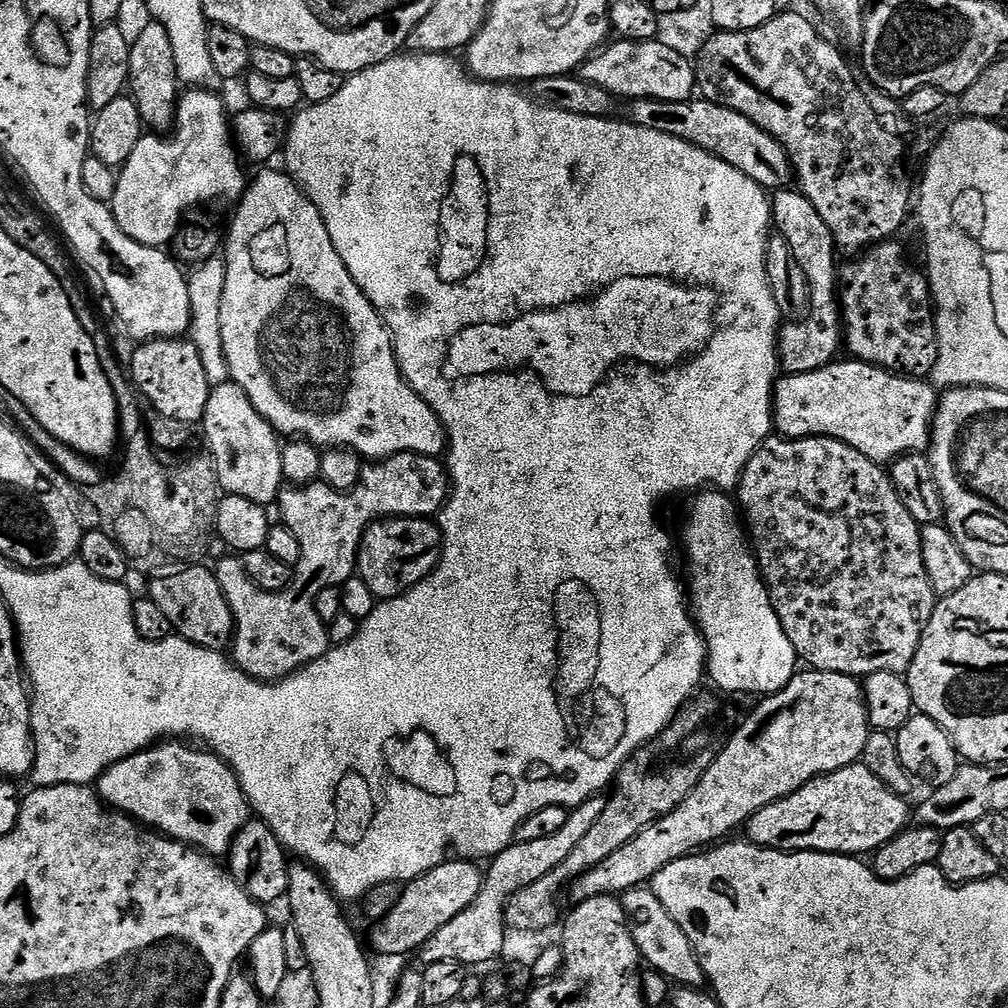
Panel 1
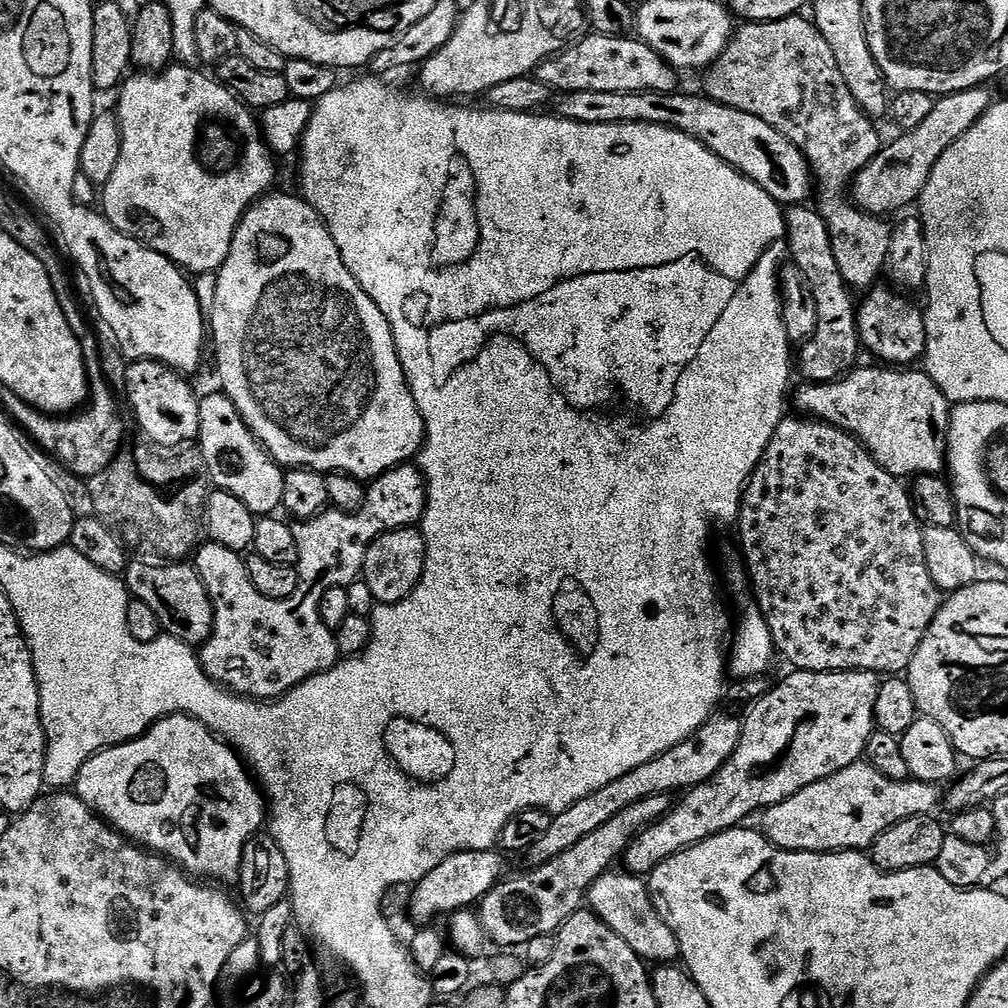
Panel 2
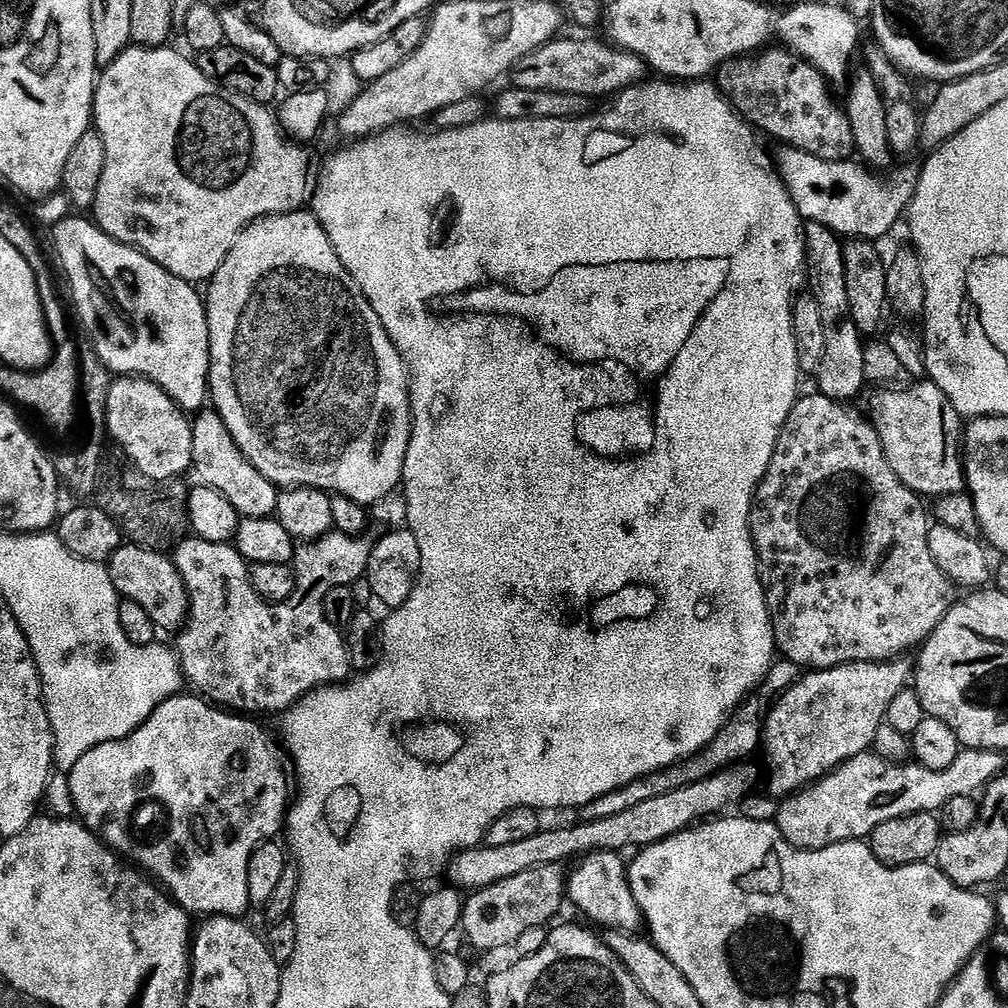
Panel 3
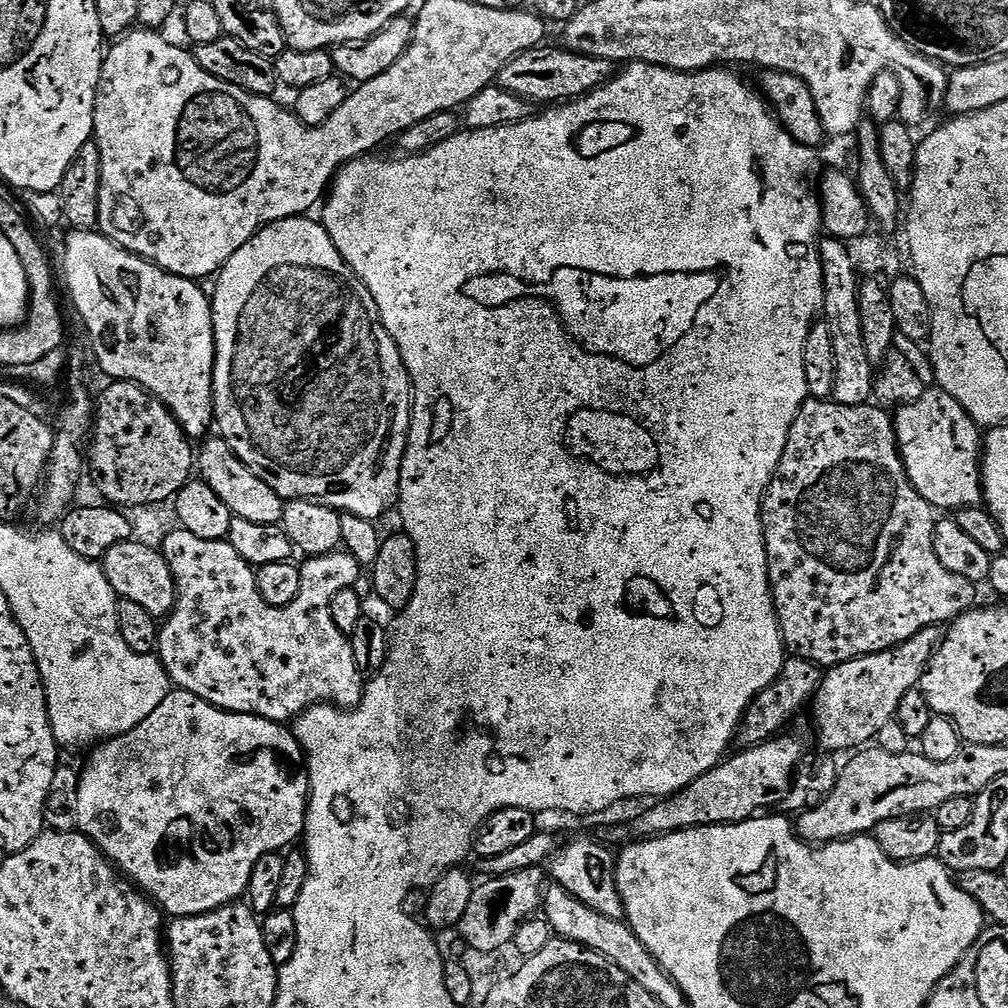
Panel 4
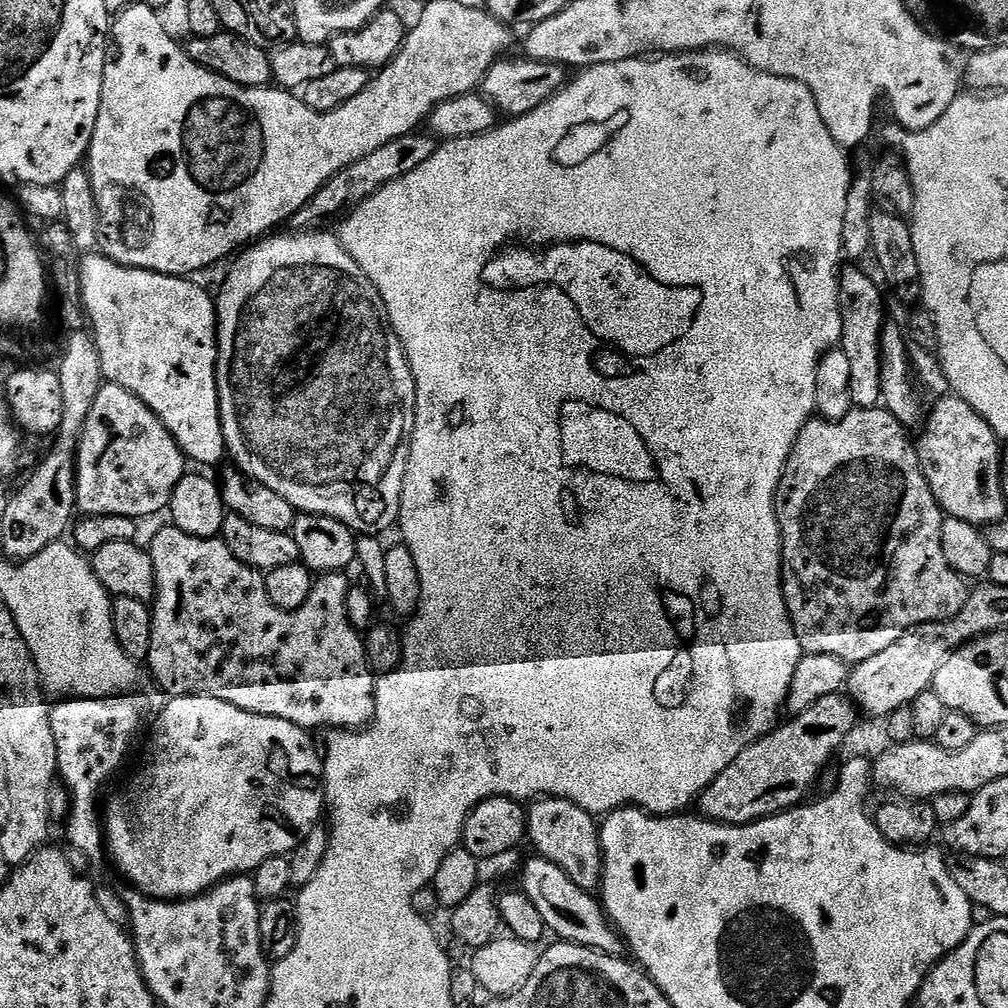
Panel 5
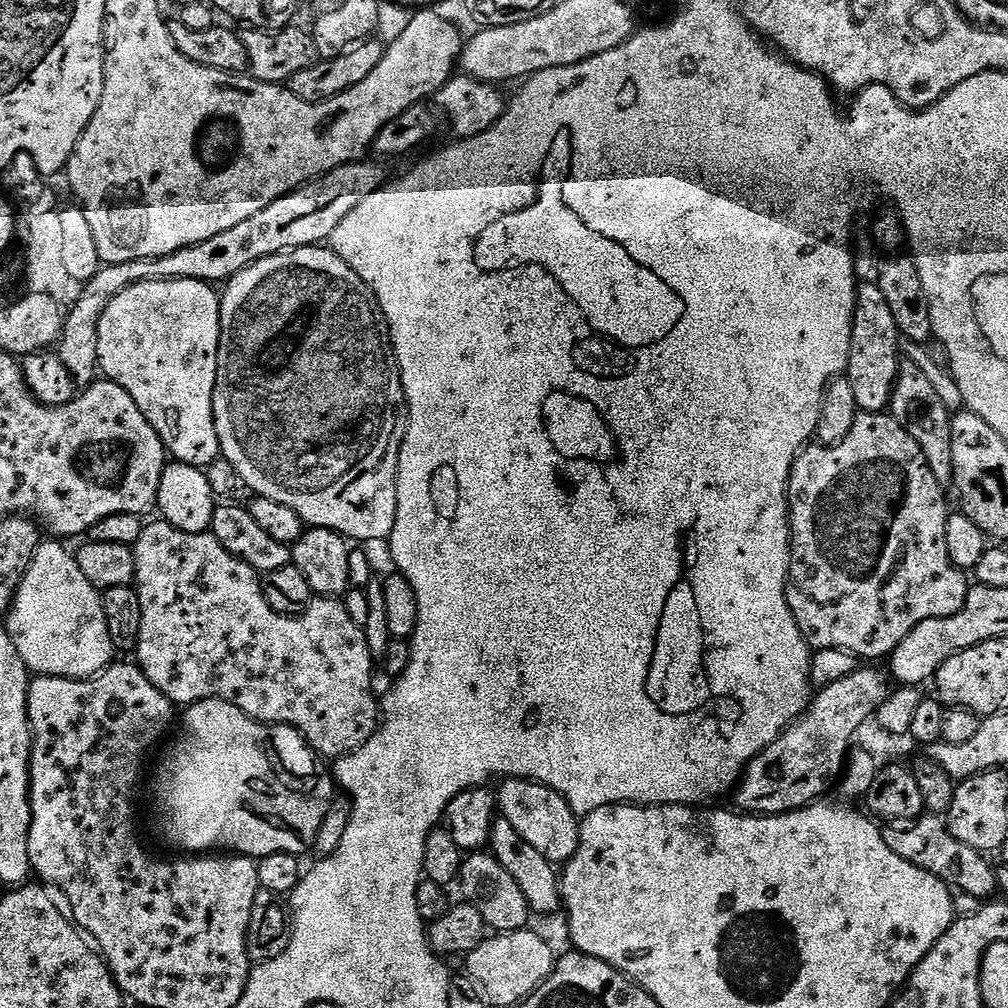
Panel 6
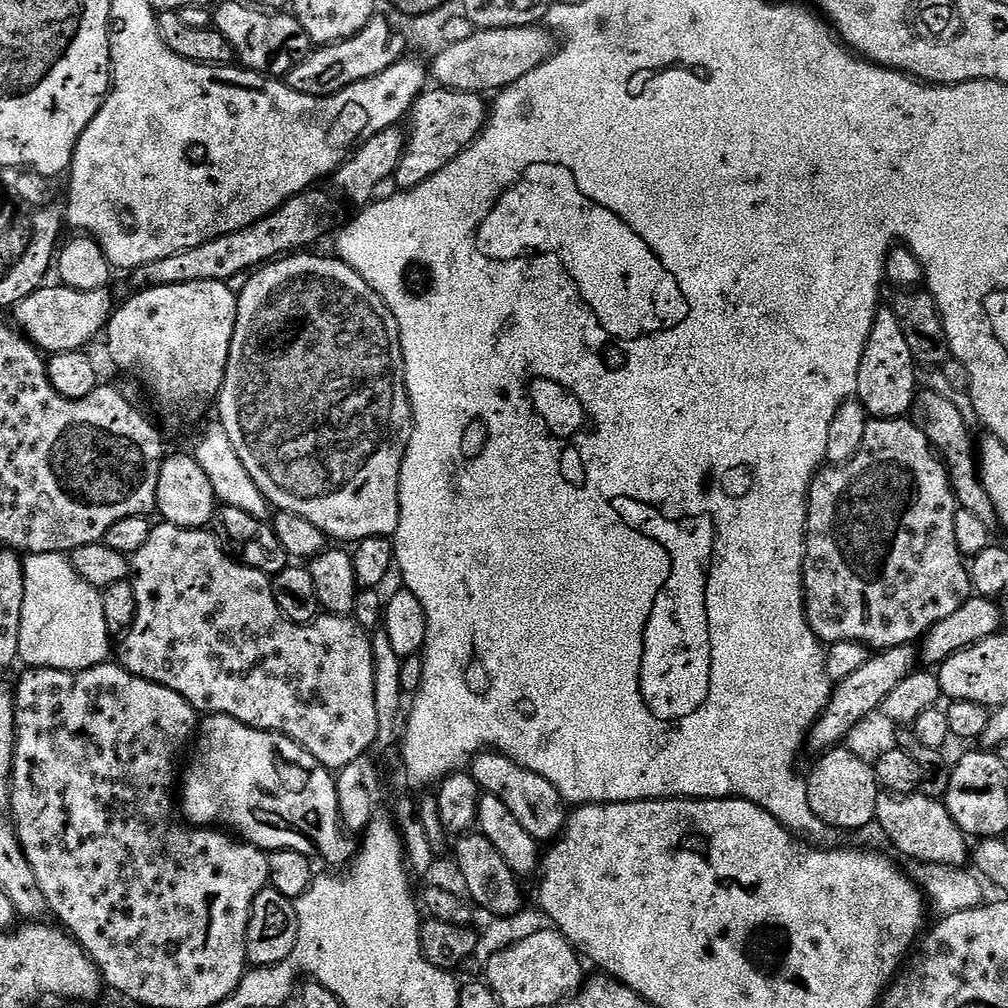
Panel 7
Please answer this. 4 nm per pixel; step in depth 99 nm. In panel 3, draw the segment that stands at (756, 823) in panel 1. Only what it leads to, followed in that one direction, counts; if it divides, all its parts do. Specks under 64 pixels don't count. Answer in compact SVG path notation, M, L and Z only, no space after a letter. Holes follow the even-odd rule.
M970 748L961 751L954 766L946 770L930 770L915 762L887 764L875 751L869 750L847 760L795 796L787 797L777 810L774 823L786 842L806 852L816 852L819 848L842 844L846 840L863 841L871 837L882 822L890 822L890 818L919 812L939 813L954 798L975 797L1005 771L1004 760L1001 753Z

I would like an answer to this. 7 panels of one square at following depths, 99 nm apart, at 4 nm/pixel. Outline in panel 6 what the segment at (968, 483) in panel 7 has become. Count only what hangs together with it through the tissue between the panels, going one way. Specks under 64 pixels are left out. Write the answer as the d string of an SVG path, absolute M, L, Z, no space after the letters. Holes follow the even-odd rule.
M908 358L901 359L900 369L896 375L896 385L892 387L892 403L890 415L896 419L898 426L922 446L922 454L926 454L926 462L930 470L934 470L934 478L938 482L948 486L953 483L954 454L952 453L952 417L953 413L948 412L936 384Z

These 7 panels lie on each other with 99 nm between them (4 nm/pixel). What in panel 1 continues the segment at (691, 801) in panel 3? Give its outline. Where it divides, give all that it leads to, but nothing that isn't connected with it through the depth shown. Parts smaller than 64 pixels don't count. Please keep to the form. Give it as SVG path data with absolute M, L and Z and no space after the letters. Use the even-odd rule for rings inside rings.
M451 860L442 866L434 866L434 870L424 872L414 880L403 885L400 901L394 910L390 910L384 919L375 925L372 932L372 944L384 956L404 956L407 952L415 953L424 947L424 943L450 918L462 914L474 898L478 898L478 890L484 881L481 869L475 863L466 860Z

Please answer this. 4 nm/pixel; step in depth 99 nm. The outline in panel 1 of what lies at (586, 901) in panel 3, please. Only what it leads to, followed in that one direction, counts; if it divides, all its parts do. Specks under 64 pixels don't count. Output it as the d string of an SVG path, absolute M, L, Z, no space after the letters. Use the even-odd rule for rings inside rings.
M651 887L635 888L623 893L622 903L628 919L628 929L638 946L641 961L673 985L703 989L706 984L704 971L694 954L690 938L686 938L682 926L678 926L678 922L674 922L674 918L666 914L666 906L658 902Z

